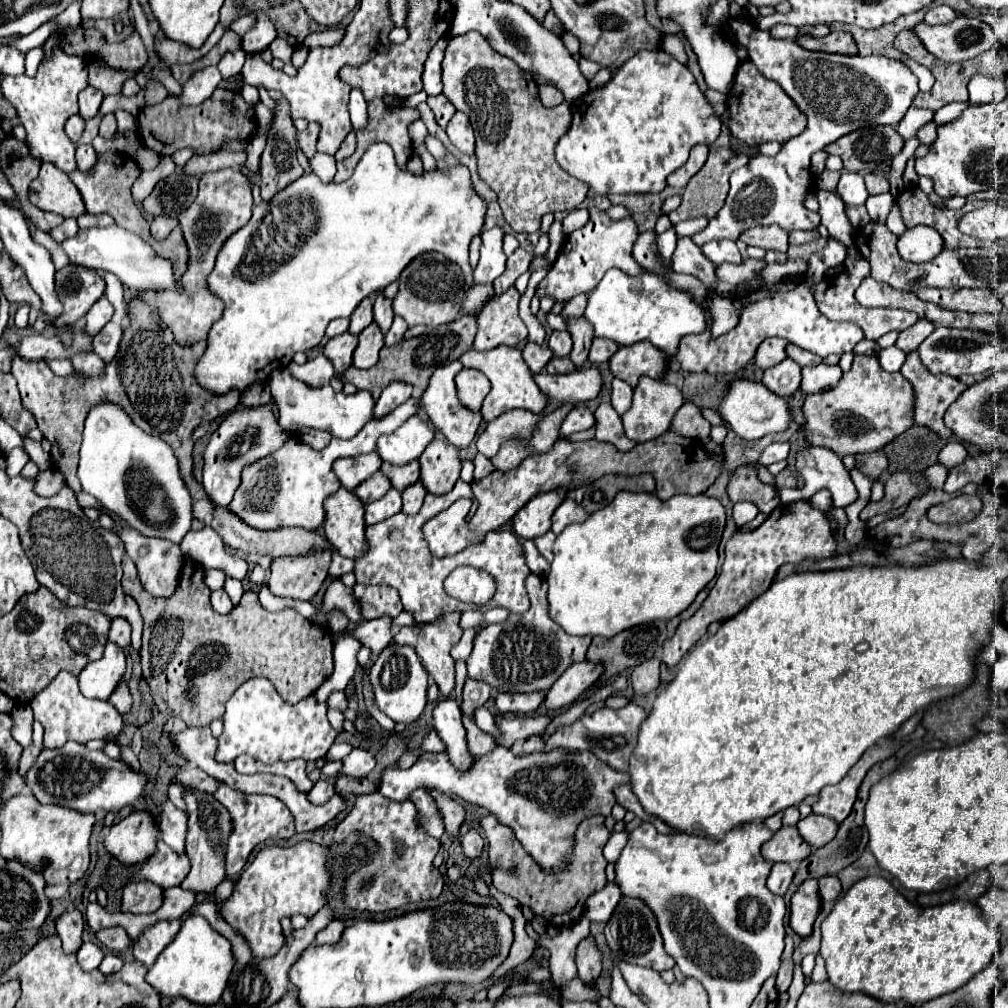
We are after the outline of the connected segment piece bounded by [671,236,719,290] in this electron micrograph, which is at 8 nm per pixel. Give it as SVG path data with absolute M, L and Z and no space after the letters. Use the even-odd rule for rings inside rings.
M683 236L677 240L677 248L671 256L671 268L673 272L679 272L679 274L697 276L707 290L713 290L719 284L715 274L715 264L711 264L703 256L701 248L689 236Z

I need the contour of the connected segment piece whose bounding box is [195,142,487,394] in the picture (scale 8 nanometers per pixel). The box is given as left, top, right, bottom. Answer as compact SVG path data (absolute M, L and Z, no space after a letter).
M385 142L373 144L363 154L349 182L323 184L313 174L303 176L297 182L289 184L285 190L281 190L273 198L273 204L289 204L293 198L307 202L317 216L313 230L309 230L305 238L297 244L293 256L283 260L283 264L279 264L277 270L273 270L269 276L257 278L255 282L249 282L241 278L241 274L237 274L239 266L245 260L247 246L253 244L253 236L258 232L261 220L269 212L268 202L262 202L253 209L249 222L241 230L237 230L237 234L231 234L225 246L221 246L215 268L207 276L209 292L225 302L225 312L209 330L207 350L197 362L195 374L197 382L213 394L225 394L231 388L243 392L255 380L267 380L267 376L275 368L283 366L283 358L291 360L295 352L305 352L317 346L325 334L327 324L333 318L349 318L365 296L383 290L387 284L395 282L403 268L423 252L437 250L451 262L457 262L463 274L471 274L469 242L481 232L487 208L477 192L471 188L467 166L455 166L445 172L435 170L425 172L423 176L415 176L395 164L393 150Z

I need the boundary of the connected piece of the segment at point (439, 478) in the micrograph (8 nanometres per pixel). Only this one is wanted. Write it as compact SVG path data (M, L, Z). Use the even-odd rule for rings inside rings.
M433 438L429 446L423 450L419 458L421 466L421 482L431 494L445 494L449 492L461 470L461 460L457 450L447 444L443 438Z

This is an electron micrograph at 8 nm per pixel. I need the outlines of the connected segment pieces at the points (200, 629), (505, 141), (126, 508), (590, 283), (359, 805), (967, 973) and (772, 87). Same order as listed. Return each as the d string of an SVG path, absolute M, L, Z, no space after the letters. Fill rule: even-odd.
M127 556L123 558L121 582L123 590L137 600L145 620L141 666L155 706L165 716L181 718L187 726L209 726L213 720L223 718L225 702L249 678L263 676L271 680L285 702L297 704L305 696L315 694L317 688L333 674L333 636L327 626L319 626L303 618L295 608L269 612L259 604L257 592L253 590L247 590L241 602L229 614L217 614L209 602L211 590L203 582L203 568L195 566L193 560L185 560L179 586L171 598L155 598L145 592L137 578L137 568Z
M467 32L449 40L443 60L443 94L451 100L451 104L457 110L469 116L477 138L475 156L479 178L487 182L491 190L499 196L503 216L515 232L537 232L543 214L559 210L569 212L585 200L589 186L561 170L553 156L555 142L567 132L571 124L569 102L563 102L551 110L545 108L539 100L539 88L537 82L533 82L533 76L521 70L511 58L497 54L481 34Z
M101 402L101 406L93 406L93 410L87 414L81 452L79 452L77 476L81 480L83 492L89 492L91 496L95 496L109 512L117 514L131 528L139 530L145 536L167 538L179 544L191 528L191 518L193 518L191 516L191 496L179 476L177 458L173 450L165 442L161 442L161 438L153 438L145 434L139 426L133 424L133 420L119 406L111 402ZM133 470L139 470L145 478L153 480L155 484L163 488L167 508L171 512L169 524L149 524L143 520L143 516L137 510L131 508L127 490L129 490L129 480L131 480Z
M589 208L589 222L565 238L555 264L551 266L551 270L547 272L547 276L541 280L541 284L535 290L537 298L549 296L555 302L565 302L571 296L589 294L597 286L597 282L605 276L605 272L613 266L621 268L629 276L643 274L645 268L639 266L631 254L637 234L639 232L633 218L623 218L615 222L615 220L609 220L609 216L603 210Z
M379 792L357 796L353 810L347 818L337 826L335 842L343 842L353 832L359 830L363 838L371 838L379 844L377 852L371 852L369 860L357 868L351 876L347 876L345 884L345 904L353 910L369 910L369 912L385 912L393 908L401 908L409 902L417 902L421 898L437 898L443 890L443 874L433 866L433 858L439 852L439 840L429 836L425 828L419 824L417 806L407 802L391 802L381 800Z
M867 876L855 882L845 896L835 902L831 914L821 924L821 936L819 954L827 964L829 982L835 988L843 992L863 992L883 1002L905 1000L909 1004L923 1004L961 988L973 974L981 972L1001 948L999 930L983 920L975 904L961 900L921 910L901 898L901 894L879 876Z
M745 60L739 64L739 70L735 74L735 82L729 92L729 126L735 134L735 138L743 140L749 146L755 146L759 142L787 142L789 138L801 134L805 130L807 118L805 114L795 106L795 102L777 86L777 82L765 78L757 66L751 64L751 60Z

